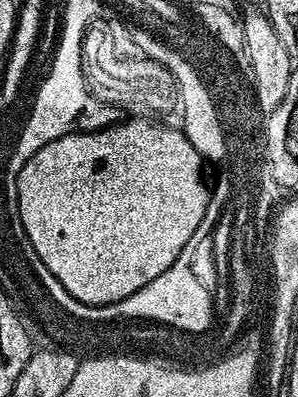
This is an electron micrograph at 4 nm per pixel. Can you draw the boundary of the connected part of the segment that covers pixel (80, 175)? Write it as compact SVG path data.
M131 118L120 126L104 125L101 130L84 130L73 134L66 134L41 148L41 152L33 152L27 163L19 169L17 176L17 204L20 208L21 224L24 225L25 236L34 252L41 256L42 263L49 268L57 280L65 286L65 290L74 296L77 301L85 305L111 305L114 302L125 300L133 295L149 280L156 280L178 260L181 250L185 248L193 232L197 232L197 226L201 224L202 217L206 215L207 206L210 204L212 191L209 182L203 179L203 166L205 159L199 155L197 148L188 140L182 129L171 126L158 126L155 122L146 122L143 118Z

